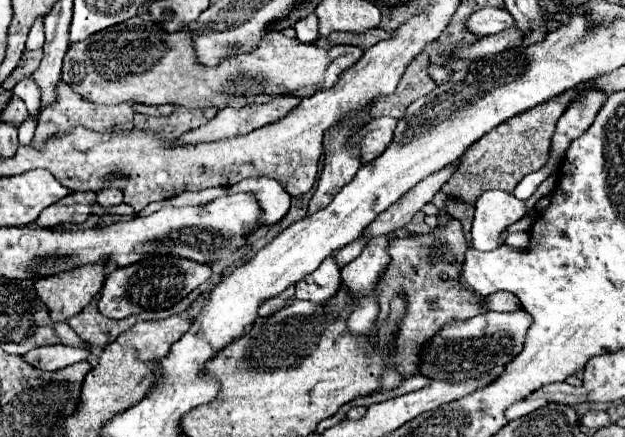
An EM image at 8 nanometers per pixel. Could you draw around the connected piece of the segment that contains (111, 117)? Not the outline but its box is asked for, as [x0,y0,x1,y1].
[33,80,133,146]

